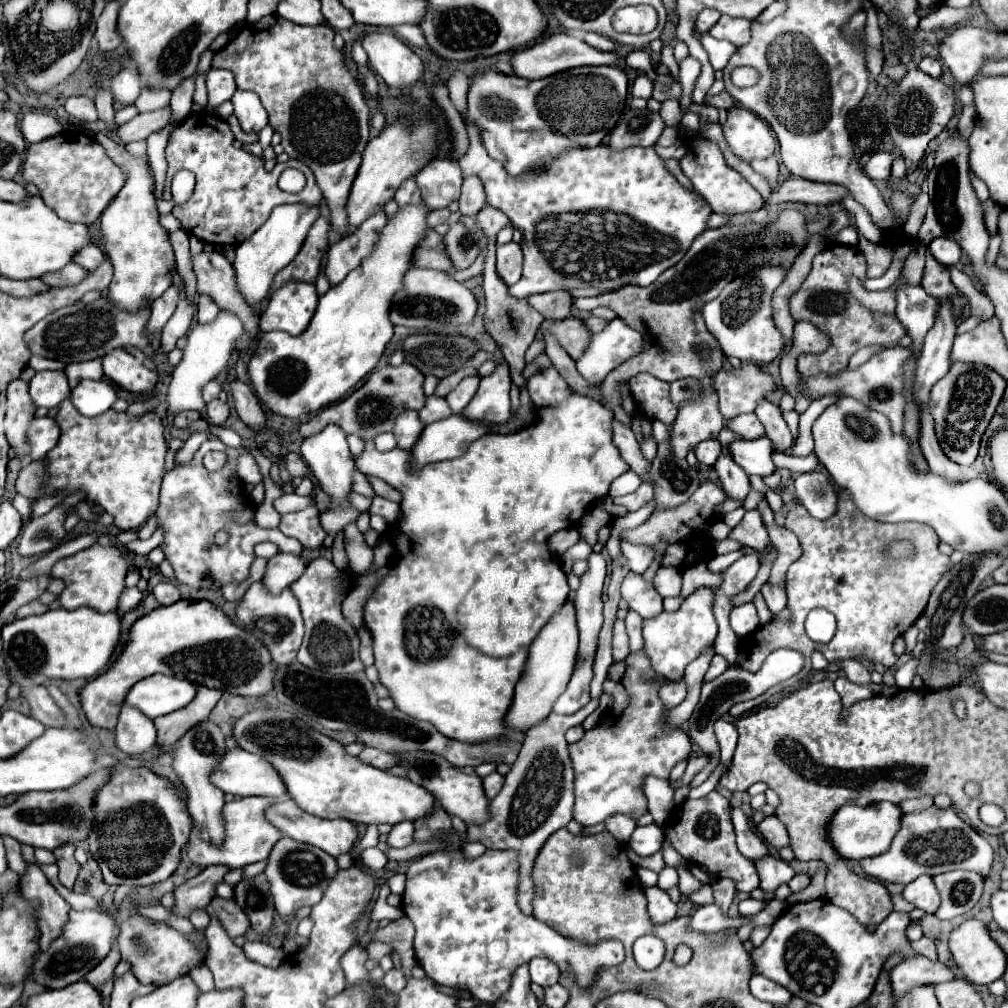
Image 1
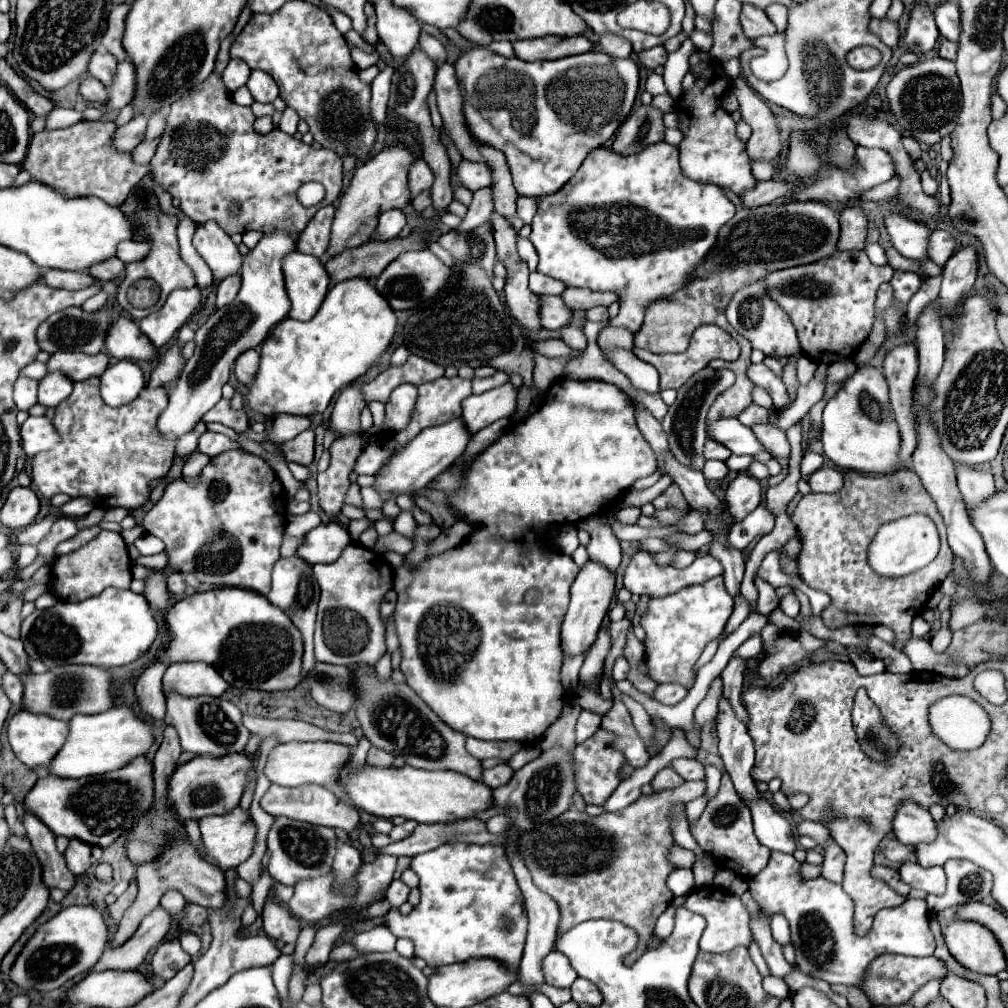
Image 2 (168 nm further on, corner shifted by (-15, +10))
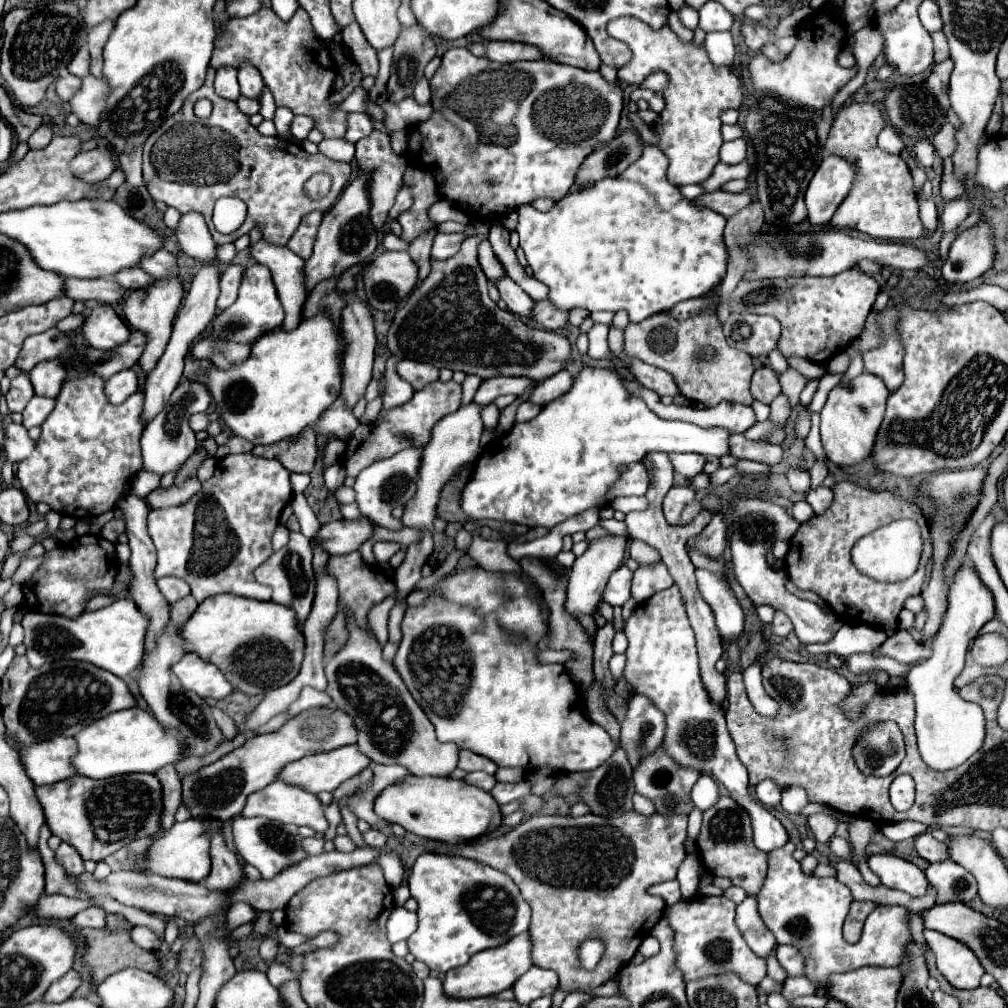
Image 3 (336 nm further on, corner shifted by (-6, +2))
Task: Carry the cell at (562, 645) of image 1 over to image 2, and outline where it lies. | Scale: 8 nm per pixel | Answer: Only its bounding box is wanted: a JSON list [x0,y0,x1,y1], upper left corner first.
[561,562,615,658]

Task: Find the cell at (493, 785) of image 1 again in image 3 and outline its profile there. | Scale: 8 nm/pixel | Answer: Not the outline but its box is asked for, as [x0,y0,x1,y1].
[464,772,496,792]

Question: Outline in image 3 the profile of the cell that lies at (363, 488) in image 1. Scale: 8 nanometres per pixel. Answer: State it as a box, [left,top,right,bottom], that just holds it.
[344,380,462,478]

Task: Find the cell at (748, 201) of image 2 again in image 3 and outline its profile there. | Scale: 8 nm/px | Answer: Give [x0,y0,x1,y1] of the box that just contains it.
[692,190,752,218]

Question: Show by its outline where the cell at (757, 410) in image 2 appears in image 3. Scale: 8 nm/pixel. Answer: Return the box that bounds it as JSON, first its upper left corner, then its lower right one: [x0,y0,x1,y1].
[626,382,756,434]

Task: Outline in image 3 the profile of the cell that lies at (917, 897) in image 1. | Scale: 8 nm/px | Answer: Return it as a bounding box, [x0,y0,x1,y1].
[868,854,928,896]

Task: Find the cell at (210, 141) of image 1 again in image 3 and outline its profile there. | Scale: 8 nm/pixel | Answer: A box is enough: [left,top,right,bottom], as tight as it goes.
[144,68,352,246]

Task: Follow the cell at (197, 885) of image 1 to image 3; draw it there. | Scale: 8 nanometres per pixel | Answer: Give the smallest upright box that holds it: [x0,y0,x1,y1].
[42,970,82,1002]

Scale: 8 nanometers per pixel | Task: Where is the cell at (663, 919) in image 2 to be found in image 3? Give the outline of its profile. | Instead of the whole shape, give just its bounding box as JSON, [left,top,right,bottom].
[640,936,660,958]

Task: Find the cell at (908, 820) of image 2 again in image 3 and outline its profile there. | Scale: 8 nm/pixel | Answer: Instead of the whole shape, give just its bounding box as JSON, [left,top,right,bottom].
[916,832,948,862]

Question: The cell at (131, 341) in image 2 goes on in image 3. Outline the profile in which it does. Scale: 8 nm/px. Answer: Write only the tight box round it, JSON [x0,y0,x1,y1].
[82,304,130,350]

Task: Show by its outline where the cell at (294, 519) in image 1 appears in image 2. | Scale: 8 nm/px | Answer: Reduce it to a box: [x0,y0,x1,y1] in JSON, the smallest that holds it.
[317,436,361,518]

